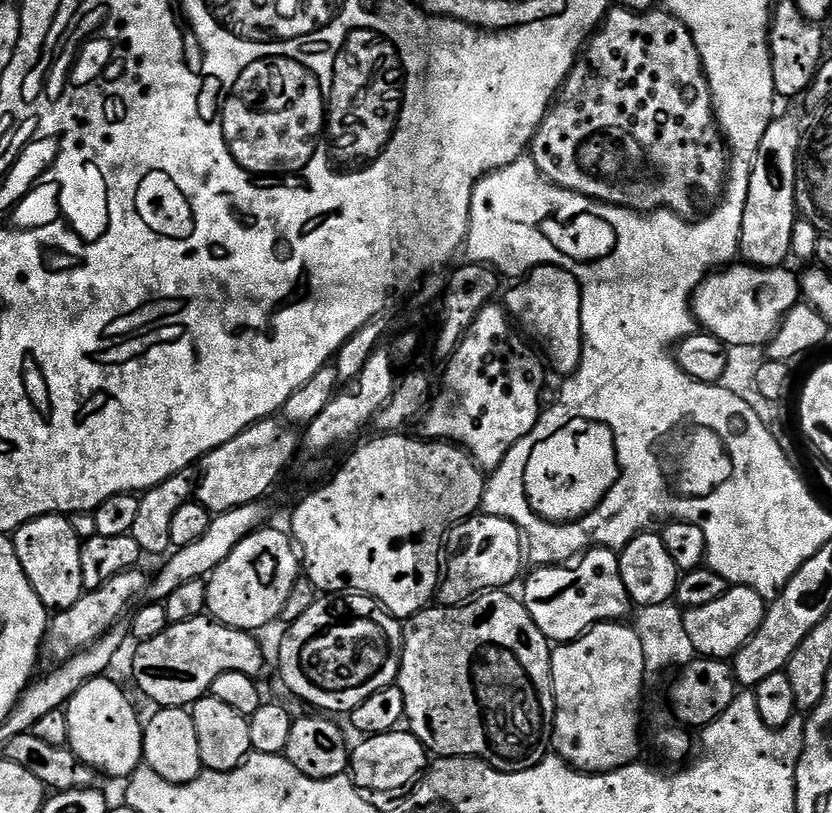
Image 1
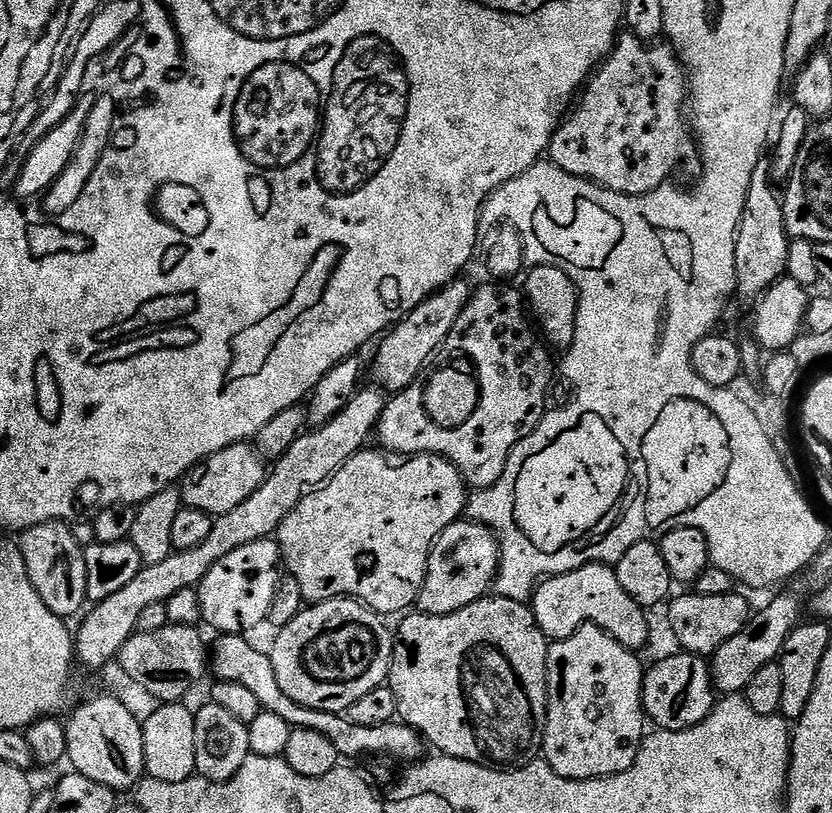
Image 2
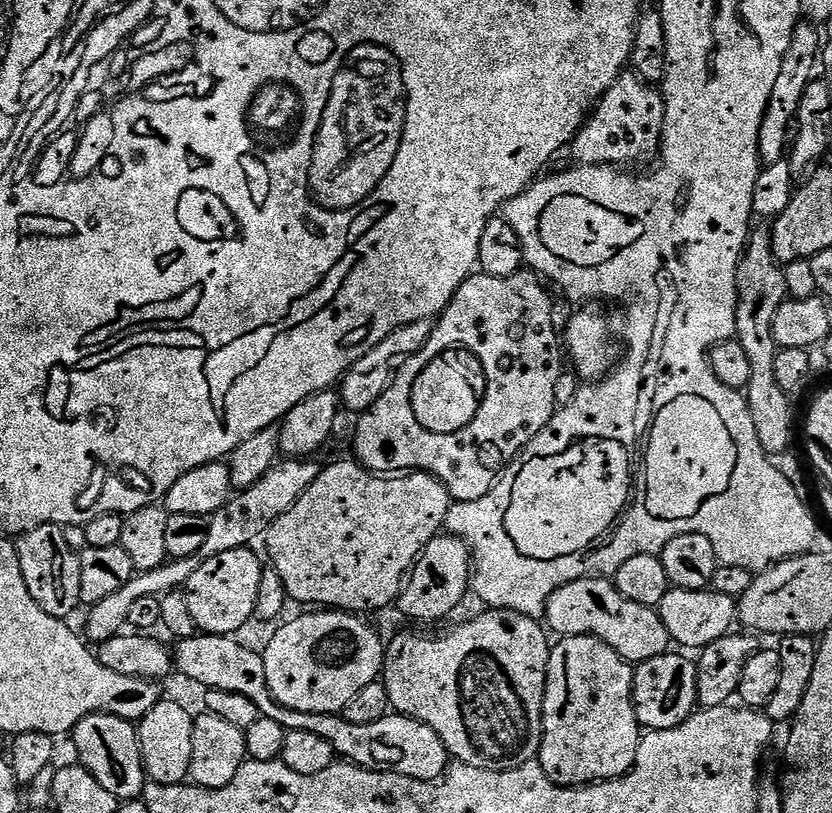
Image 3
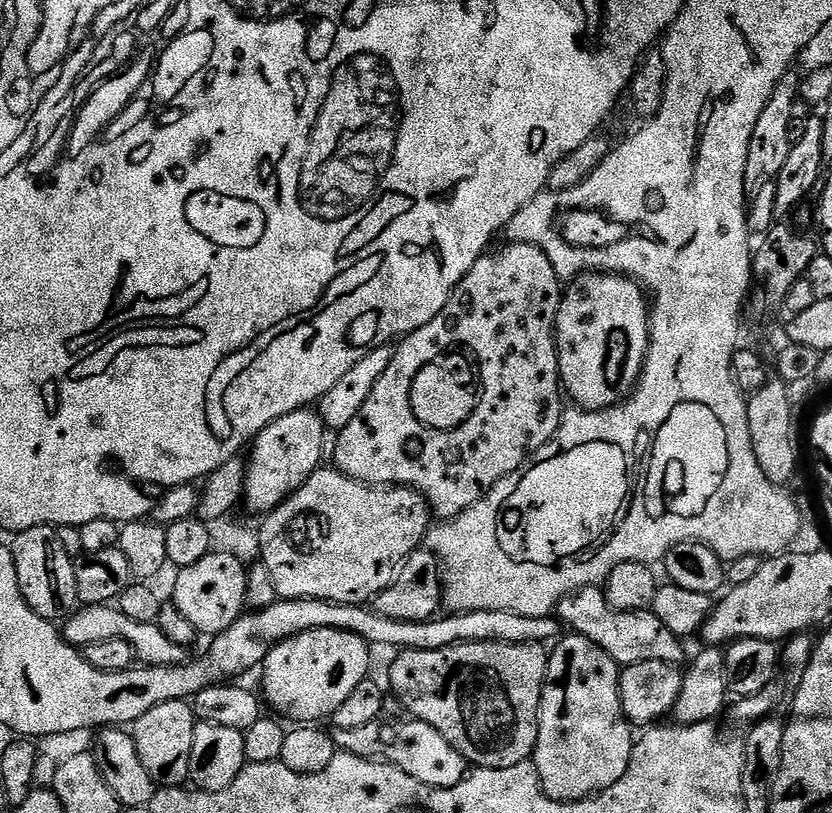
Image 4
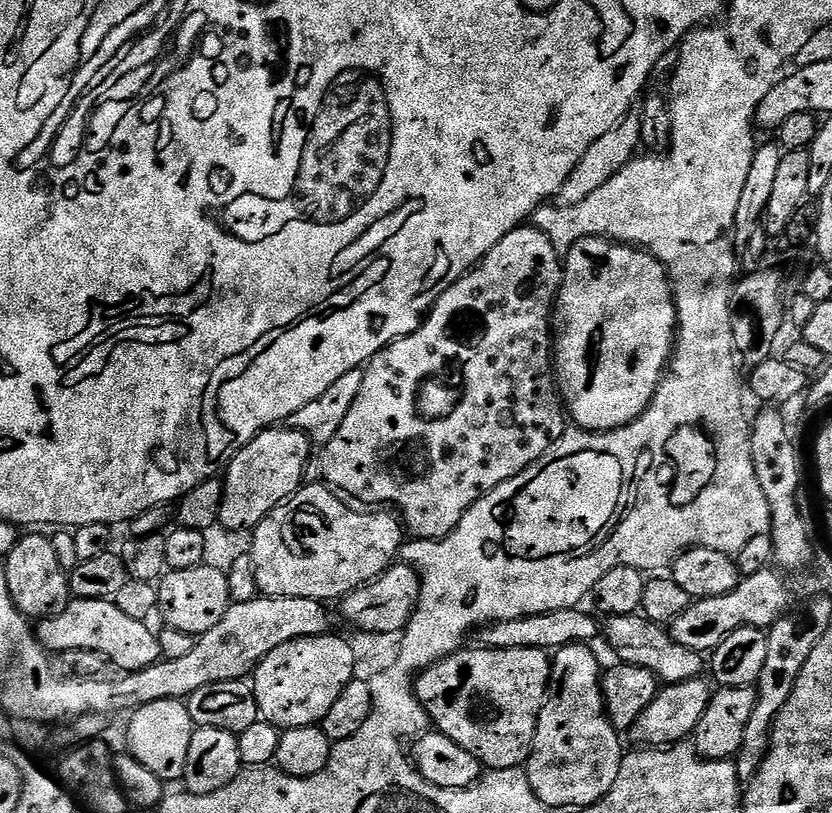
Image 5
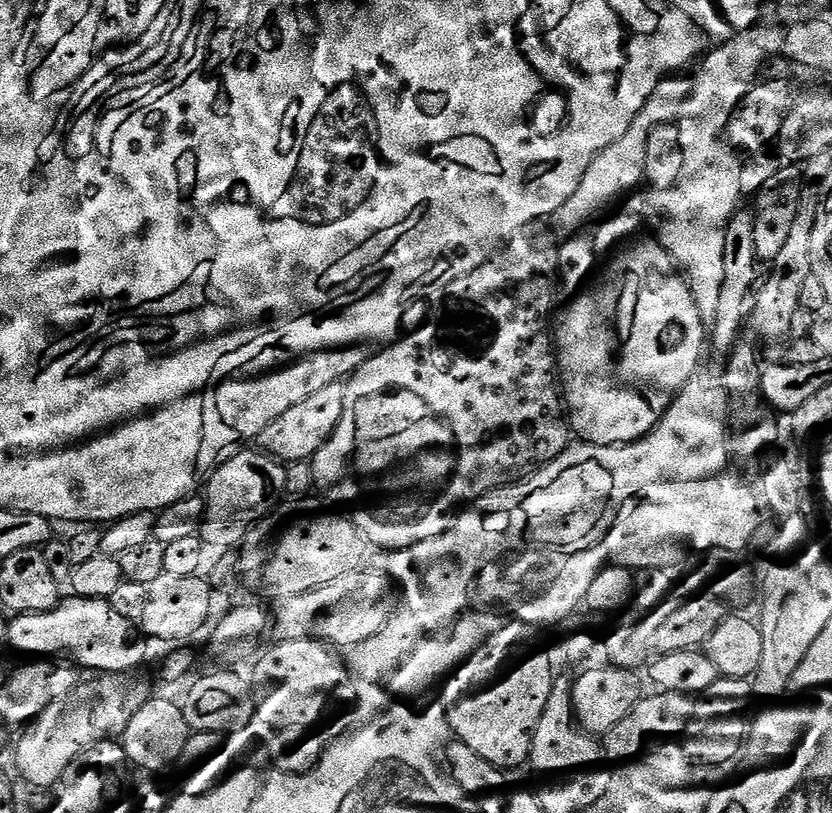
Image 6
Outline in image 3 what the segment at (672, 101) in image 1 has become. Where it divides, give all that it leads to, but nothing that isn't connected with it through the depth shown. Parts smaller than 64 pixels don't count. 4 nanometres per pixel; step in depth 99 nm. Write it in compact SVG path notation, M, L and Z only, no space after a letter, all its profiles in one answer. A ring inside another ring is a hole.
M625 70L596 101L594 111L585 120L580 131L572 137L570 152L577 156L580 164L610 164L613 166L632 166L628 164L648 164L659 157L660 135L664 129L664 94L655 83L643 80L631 70Z

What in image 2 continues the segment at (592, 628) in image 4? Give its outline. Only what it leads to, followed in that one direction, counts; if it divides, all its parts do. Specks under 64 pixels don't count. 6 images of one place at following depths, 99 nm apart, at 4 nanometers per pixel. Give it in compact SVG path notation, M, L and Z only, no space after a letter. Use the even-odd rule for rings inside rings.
M587 564L573 572L541 580L533 591L530 607L538 626L552 642L570 638L570 634L577 632L583 624L594 624L602 631L610 633L619 644L627 648L641 650L640 648L648 644L649 613L641 608L638 602L634 602L634 598L630 598L626 590L622 590L622 582L618 582L615 567L610 564Z

